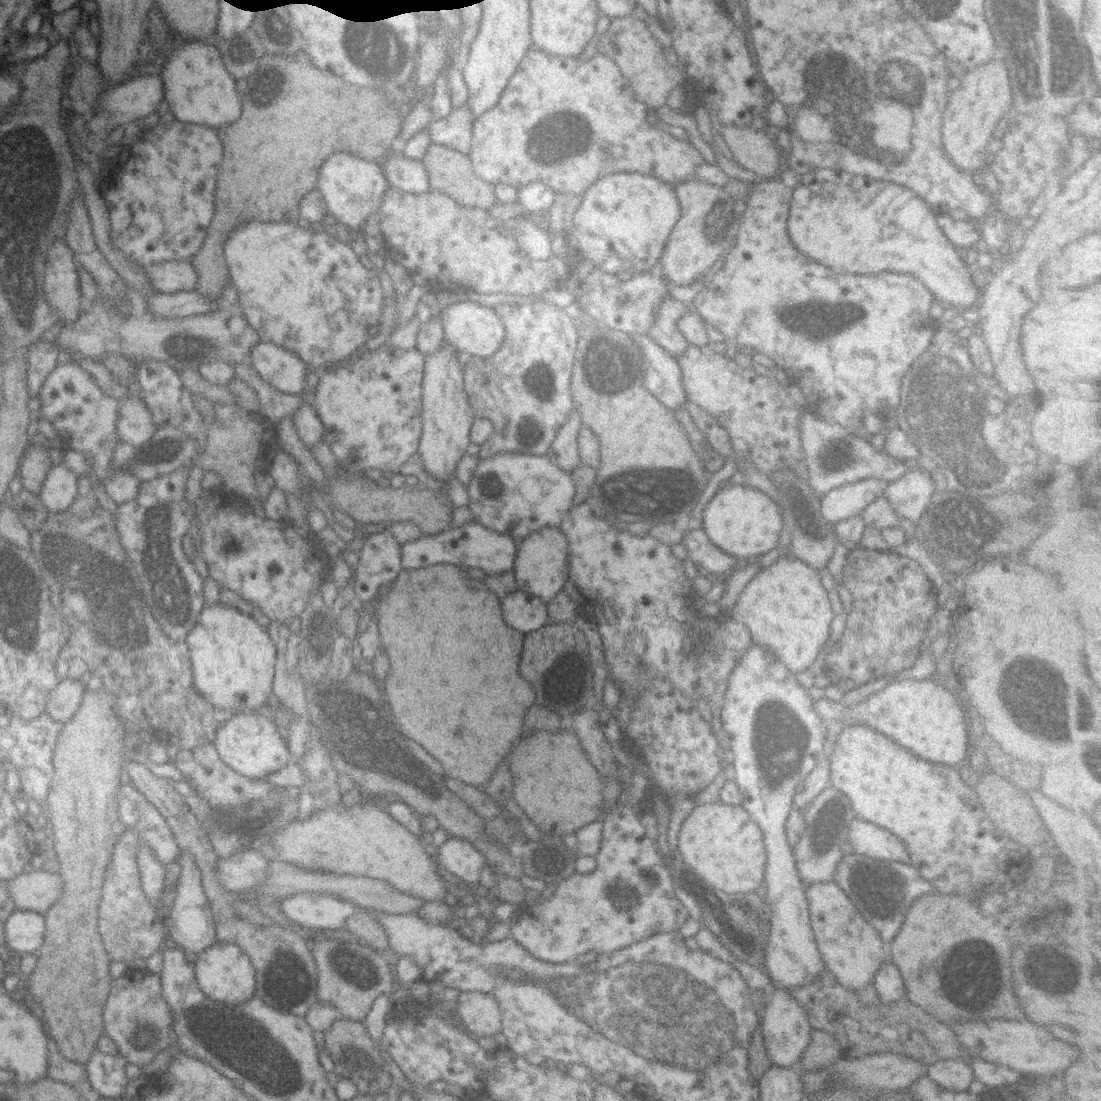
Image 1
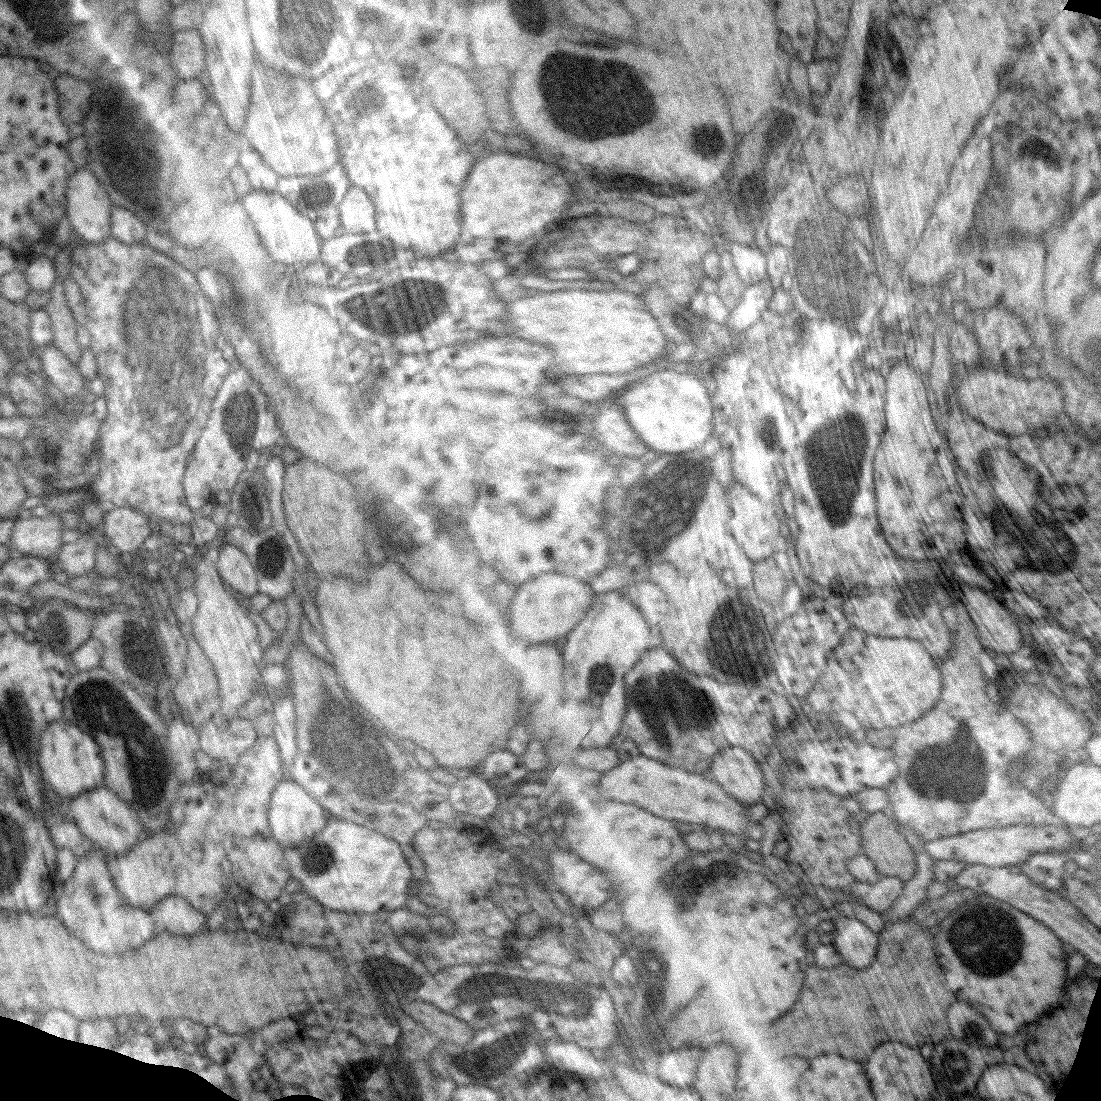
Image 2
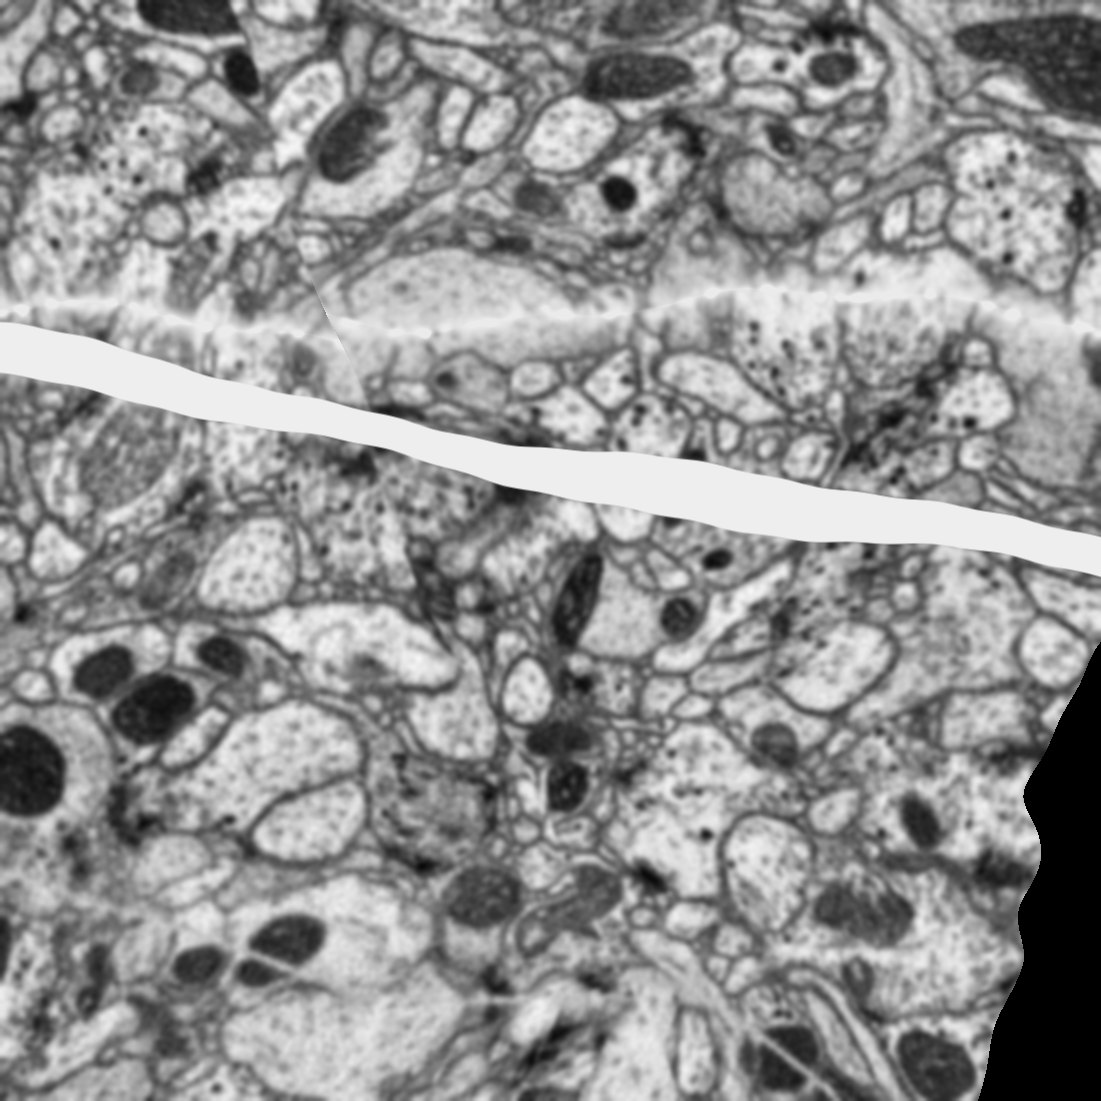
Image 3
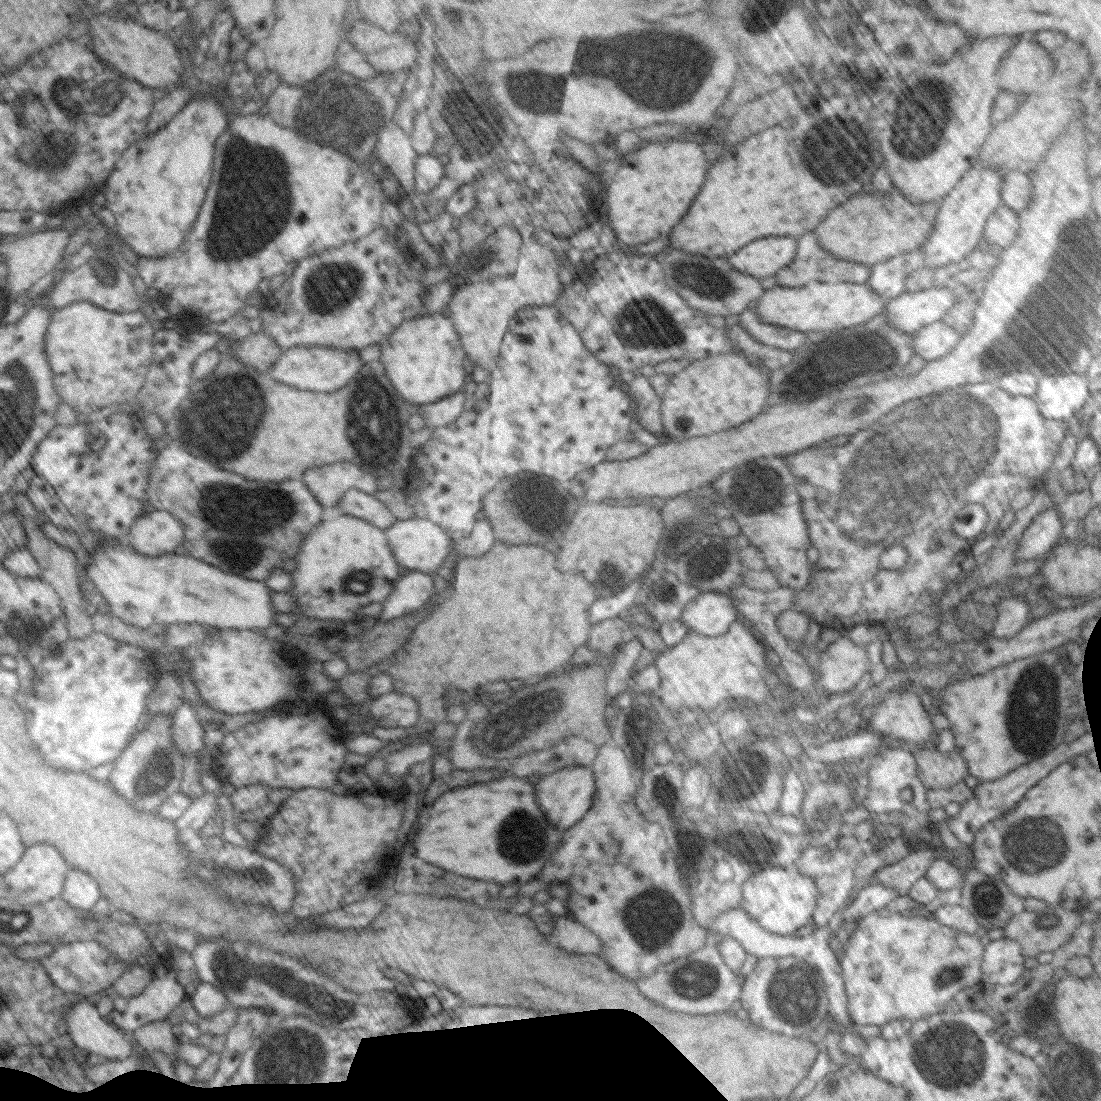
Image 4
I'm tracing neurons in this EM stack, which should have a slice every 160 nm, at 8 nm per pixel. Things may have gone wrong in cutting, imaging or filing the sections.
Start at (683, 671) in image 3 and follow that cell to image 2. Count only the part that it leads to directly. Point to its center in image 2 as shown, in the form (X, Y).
(727, 558)

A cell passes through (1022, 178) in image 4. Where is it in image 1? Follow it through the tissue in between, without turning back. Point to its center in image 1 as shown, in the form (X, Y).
(956, 1076)

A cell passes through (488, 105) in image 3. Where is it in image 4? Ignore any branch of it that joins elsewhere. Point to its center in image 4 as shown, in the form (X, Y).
(567, 795)

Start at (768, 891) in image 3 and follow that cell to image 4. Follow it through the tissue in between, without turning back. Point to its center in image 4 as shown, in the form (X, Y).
(158, 187)

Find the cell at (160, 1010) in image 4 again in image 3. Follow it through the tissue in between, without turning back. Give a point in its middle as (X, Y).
(831, 61)

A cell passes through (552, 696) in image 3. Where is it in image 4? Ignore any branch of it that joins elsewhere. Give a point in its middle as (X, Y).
(425, 360)

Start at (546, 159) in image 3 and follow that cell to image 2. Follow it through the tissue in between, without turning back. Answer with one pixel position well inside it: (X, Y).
(355, 869)

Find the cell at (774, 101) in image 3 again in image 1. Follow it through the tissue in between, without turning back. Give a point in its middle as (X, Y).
(137, 425)

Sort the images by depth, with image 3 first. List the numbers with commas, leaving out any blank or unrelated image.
3, 1, 2, 4

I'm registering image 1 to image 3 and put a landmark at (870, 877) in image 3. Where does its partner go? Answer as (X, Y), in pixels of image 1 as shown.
(812, 106)

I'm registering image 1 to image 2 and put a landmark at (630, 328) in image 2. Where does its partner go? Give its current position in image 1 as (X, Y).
(797, 589)

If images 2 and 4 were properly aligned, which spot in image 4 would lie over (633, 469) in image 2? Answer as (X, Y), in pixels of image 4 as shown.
(416, 419)

